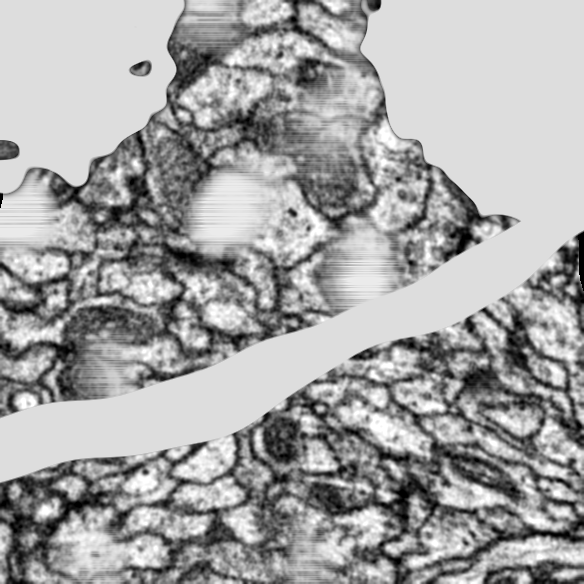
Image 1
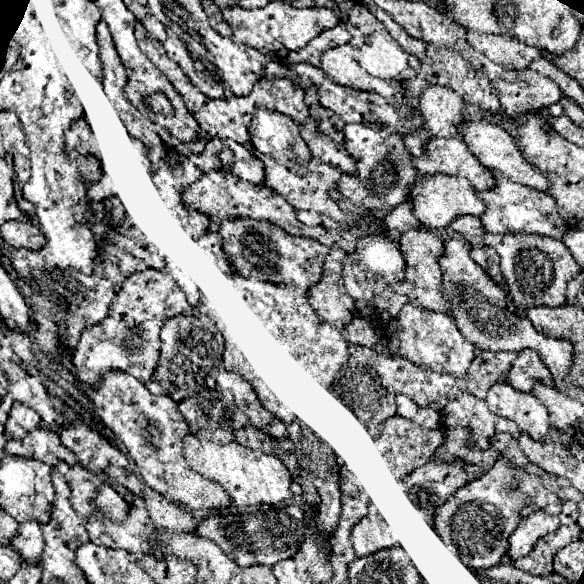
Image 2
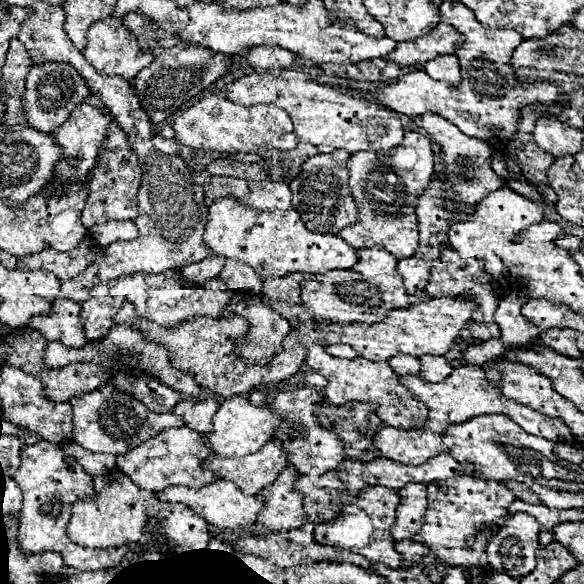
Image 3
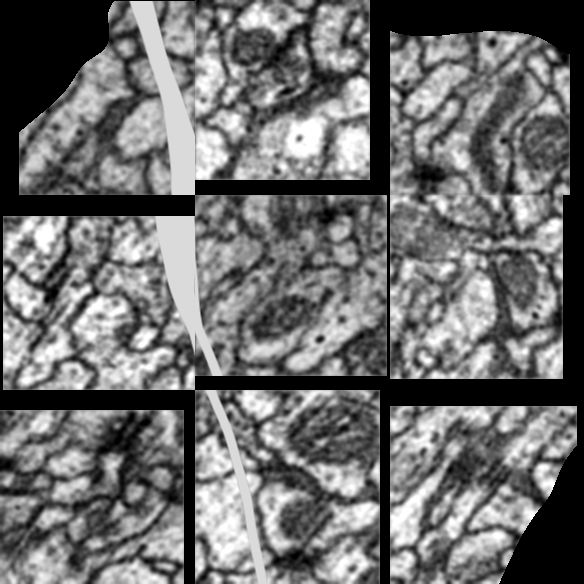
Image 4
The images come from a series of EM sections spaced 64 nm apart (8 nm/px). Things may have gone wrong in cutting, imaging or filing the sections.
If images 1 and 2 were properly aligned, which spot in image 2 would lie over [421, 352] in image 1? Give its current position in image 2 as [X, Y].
[213, 193]

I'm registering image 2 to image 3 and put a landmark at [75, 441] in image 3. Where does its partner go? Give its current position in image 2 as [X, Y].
[581, 267]

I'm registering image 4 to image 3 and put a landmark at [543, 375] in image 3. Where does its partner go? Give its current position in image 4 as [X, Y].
[75, 478]

